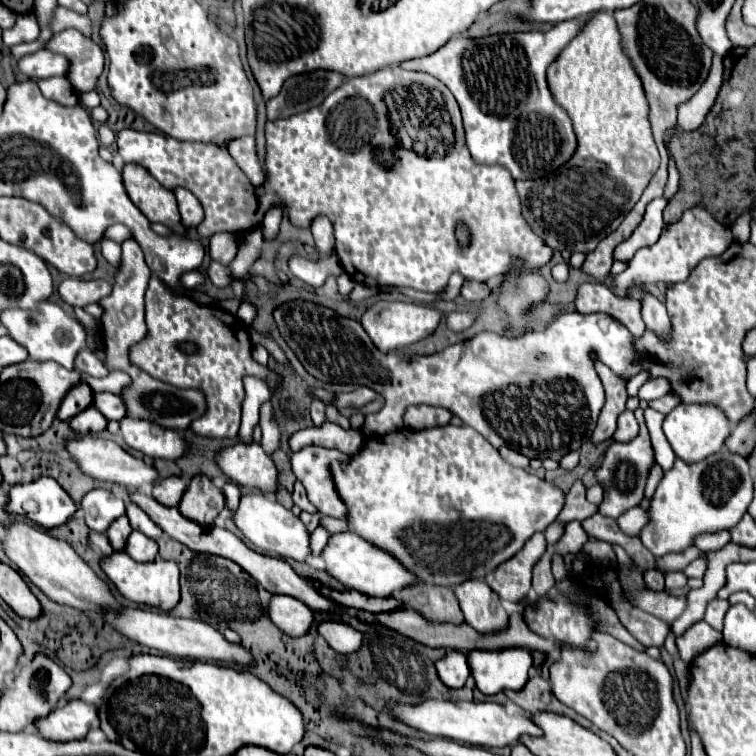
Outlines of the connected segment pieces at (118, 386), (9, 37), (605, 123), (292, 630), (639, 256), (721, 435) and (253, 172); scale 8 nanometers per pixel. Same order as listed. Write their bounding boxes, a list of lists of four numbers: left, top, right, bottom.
[[82,371,132,393],[2,15,40,47],[516,13,660,253],[268,595,312,637],[612,205,734,297],[662,403,730,463],[228,137,264,185]]

